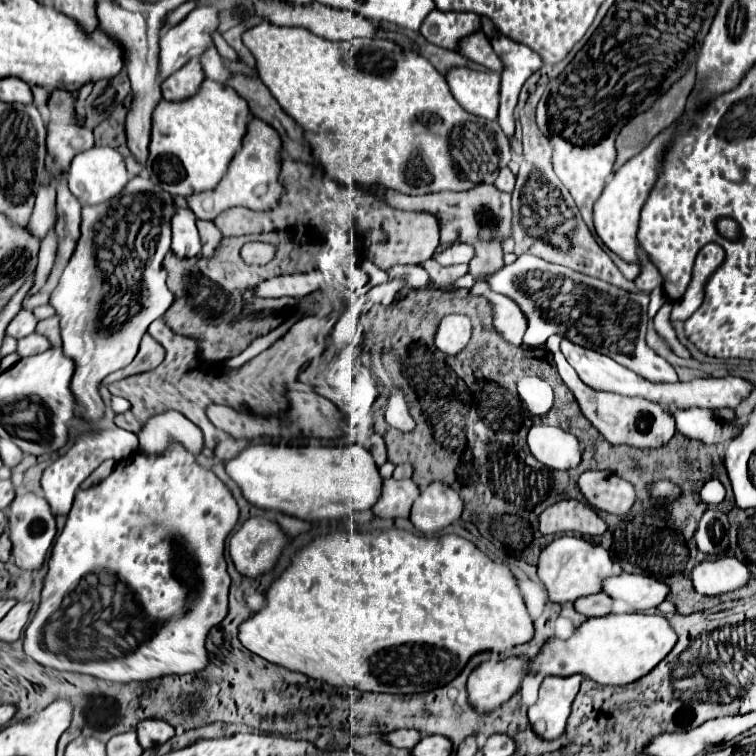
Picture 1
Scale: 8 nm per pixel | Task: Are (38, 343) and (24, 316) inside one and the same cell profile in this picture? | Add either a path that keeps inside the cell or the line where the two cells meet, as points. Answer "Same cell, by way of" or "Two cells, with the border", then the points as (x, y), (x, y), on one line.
Two cells, with the border (18, 340), (22, 339), (23, 337), (28, 337), (29, 335), (31, 335), (31, 333), (35, 332)

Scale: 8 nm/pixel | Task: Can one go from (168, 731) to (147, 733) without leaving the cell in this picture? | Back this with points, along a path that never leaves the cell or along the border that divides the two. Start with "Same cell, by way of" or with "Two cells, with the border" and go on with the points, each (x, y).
Same cell, by way of (157, 726)

